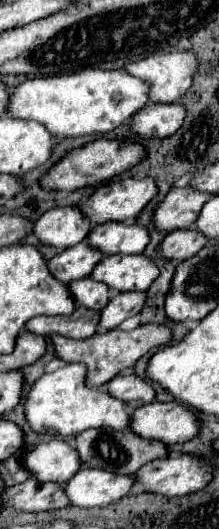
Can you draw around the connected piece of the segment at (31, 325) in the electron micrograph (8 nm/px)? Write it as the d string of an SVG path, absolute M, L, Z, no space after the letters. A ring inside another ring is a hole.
M76 308L70 316L36 316L26 322L24 330L30 334L38 334L38 336L60 334L64 338L84 340L96 332L98 314L100 312L96 310Z

